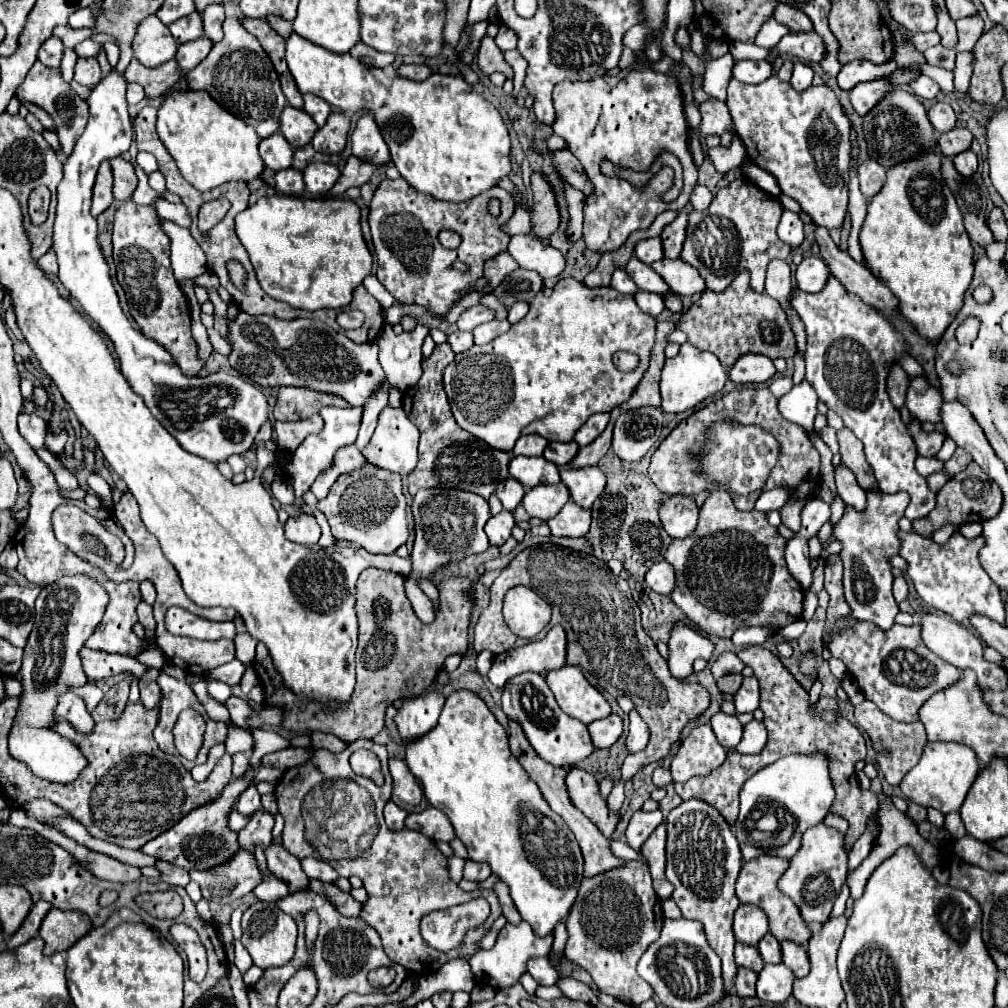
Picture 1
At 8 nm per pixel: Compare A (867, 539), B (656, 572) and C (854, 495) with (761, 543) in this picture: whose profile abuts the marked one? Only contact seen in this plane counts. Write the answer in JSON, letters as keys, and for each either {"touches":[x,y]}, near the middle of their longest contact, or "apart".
{"A":"apart","B":{"touches":[674,573]},"C":"apart"}

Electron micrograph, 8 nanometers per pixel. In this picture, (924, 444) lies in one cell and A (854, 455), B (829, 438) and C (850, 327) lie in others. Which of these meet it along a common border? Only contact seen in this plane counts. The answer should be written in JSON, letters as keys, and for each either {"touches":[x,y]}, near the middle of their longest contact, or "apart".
{"A":"apart","B":"apart","C":{"touches":[912,440]}}

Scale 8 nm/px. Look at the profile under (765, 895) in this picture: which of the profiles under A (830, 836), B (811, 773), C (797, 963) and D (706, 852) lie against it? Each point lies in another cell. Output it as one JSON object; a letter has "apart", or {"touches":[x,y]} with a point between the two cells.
{"A":{"touches":[788,895]},"B":{"touches":[755,857]},"C":{"touches":[792,941]},"D":{"touches":[736,882]}}

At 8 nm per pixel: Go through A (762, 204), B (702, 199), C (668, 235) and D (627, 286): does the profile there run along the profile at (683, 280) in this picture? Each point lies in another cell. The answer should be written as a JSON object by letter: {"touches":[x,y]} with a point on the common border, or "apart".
{"A":{"touches":[696,269]},"B":"apart","C":{"touches":[672,258]},"D":"apart"}

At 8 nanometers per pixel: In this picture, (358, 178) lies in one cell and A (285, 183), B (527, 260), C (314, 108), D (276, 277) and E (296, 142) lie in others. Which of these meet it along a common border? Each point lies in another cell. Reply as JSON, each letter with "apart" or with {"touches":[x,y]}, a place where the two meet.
{"A":"apart","B":"apart","C":"apart","D":{"touches":[334,196]},"E":"apart"}

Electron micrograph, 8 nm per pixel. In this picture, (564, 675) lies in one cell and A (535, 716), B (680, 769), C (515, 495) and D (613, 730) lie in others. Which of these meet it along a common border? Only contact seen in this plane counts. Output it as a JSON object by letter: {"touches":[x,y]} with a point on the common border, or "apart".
{"A":{"touches":[559,705]},"B":"apart","C":"apart","D":{"touches":[599,719]}}

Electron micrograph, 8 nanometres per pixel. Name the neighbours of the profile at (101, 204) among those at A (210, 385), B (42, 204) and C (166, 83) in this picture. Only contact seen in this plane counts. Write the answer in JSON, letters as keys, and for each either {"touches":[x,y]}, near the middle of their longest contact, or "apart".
{"A":{"touches":[92,188]},"B":"apart","C":"apart"}

